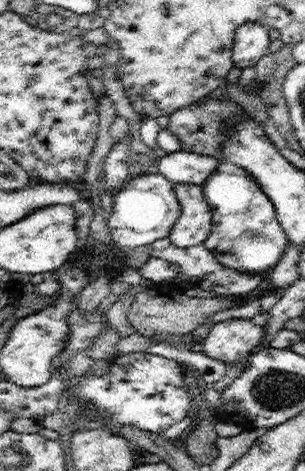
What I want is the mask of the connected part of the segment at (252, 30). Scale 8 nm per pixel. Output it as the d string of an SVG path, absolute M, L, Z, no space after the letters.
M245 23L236 32L234 44L234 61L239 69L253 66L267 50L269 38L268 28L257 23Z

